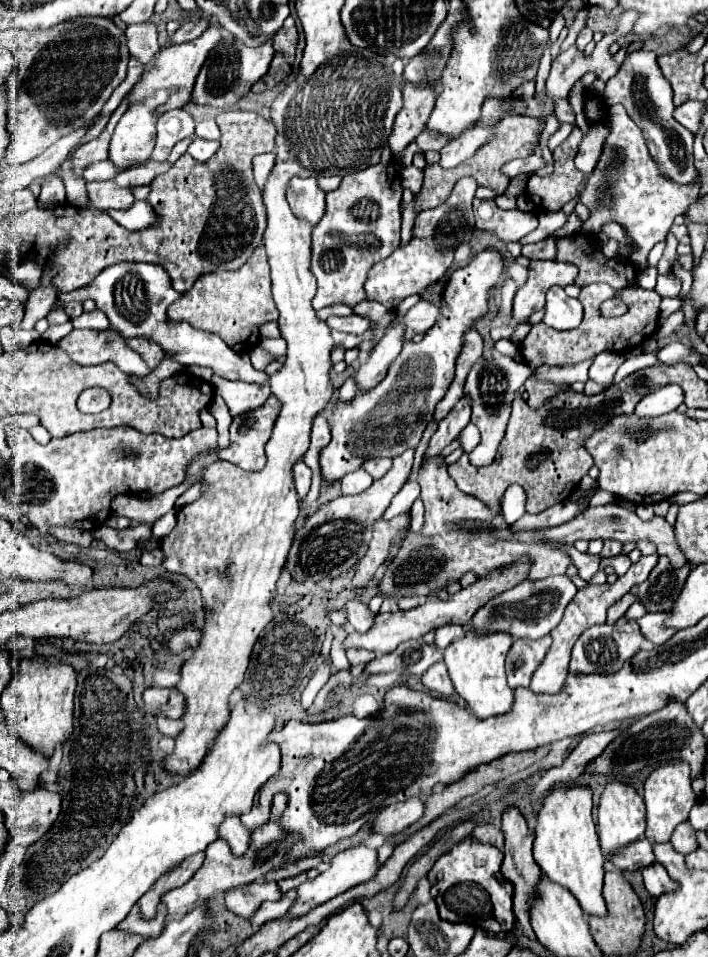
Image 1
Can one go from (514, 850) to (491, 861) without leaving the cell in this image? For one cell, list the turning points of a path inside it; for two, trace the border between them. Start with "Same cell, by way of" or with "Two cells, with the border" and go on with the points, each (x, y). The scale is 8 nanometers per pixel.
Two cells, with the border (502, 850), (502, 852), (504, 853), (502, 872), (503, 875), (513, 884), (514, 887), (512, 902), (517, 925)

